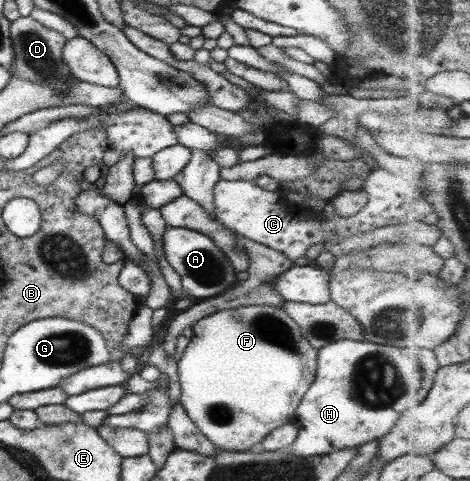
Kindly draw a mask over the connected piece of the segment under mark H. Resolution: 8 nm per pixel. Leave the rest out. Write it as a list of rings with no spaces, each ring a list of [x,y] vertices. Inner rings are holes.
[[[348,339],[322,345],[316,354],[314,381],[303,395],[291,419],[297,428],[296,439],[284,450],[298,458],[316,457],[331,454],[332,451],[356,449],[371,440],[379,439],[394,427],[405,409],[418,409],[427,401],[440,367],[436,351],[429,348],[400,348]]]

